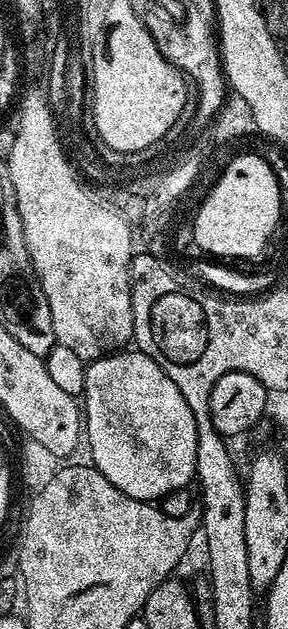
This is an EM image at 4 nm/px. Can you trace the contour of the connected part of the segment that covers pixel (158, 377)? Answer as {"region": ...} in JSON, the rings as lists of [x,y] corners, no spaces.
{"region":[[[118,351],[88,362],[85,366],[83,394],[83,437],[89,441],[89,453],[94,469],[115,483],[123,495],[150,503],[160,502],[171,491],[183,489],[197,476],[197,432],[195,415],[183,400],[175,383],[146,353]]]}

